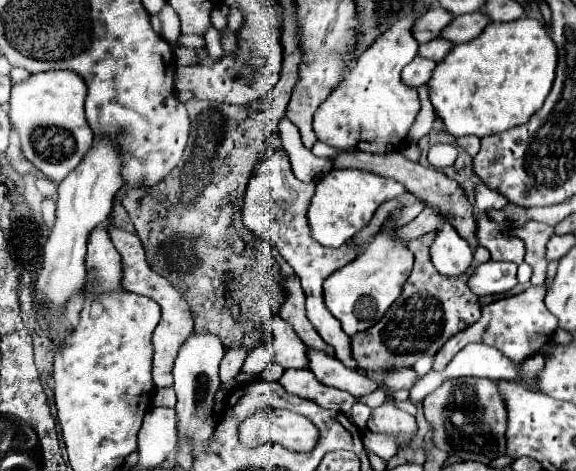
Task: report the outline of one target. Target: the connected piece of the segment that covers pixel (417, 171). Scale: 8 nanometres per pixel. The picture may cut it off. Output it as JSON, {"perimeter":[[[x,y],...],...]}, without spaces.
{"perimeter":[[[351,150],[351,152],[343,152],[339,156],[333,158],[335,168],[359,168],[359,170],[367,170],[367,172],[375,172],[379,176],[389,176],[399,180],[409,192],[413,192],[417,198],[421,198],[427,206],[439,208],[447,218],[453,220],[459,236],[463,236],[467,242],[471,242],[475,238],[475,218],[473,218],[473,210],[471,204],[465,198],[465,192],[461,190],[461,186],[447,178],[441,170],[437,168],[423,168],[417,162],[407,160],[401,152],[389,152],[389,154],[369,154],[369,152],[359,152],[359,150]]]}

